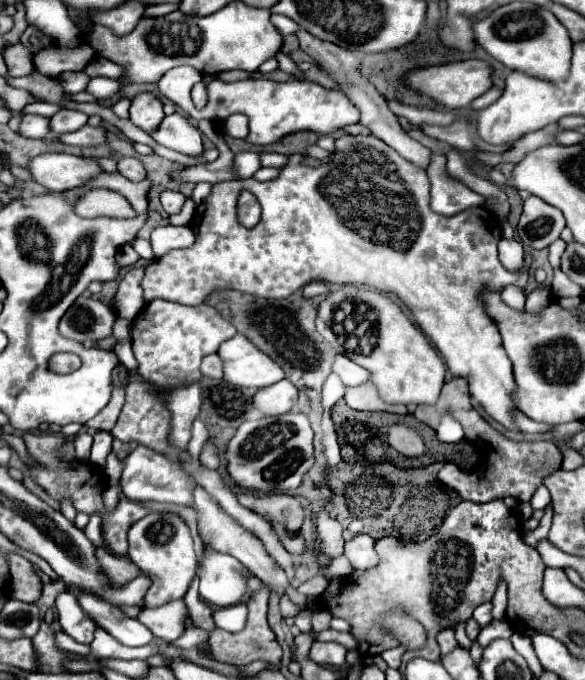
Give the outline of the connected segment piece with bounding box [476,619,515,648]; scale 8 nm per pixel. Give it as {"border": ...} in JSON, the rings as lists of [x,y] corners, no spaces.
{"border":[[[492,619],[491,622],[480,631],[476,641],[485,648],[496,638],[510,638],[514,633],[514,627],[507,620]]]}

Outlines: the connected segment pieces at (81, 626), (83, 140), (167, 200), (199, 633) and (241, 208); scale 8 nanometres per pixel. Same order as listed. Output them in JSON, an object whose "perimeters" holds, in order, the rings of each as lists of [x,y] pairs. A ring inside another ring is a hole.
{"perimeters":[[[[62,592],[56,598],[56,610],[58,610],[58,622],[68,636],[78,640],[80,644],[90,644],[94,640],[96,624],[80,608],[78,600],[70,592]]],[[[82,126],[80,130],[76,132],[66,132],[60,136],[60,140],[64,144],[72,144],[72,146],[80,146],[80,148],[86,148],[86,146],[98,146],[98,144],[104,144],[106,142],[106,136],[104,136],[104,130],[102,128],[92,128],[92,126]]],[[[164,192],[164,210],[168,214],[178,214],[184,206],[184,200],[186,196],[180,192]]],[[[190,628],[184,632],[184,636],[180,640],[176,640],[176,646],[188,650],[188,648],[198,648],[198,642],[202,642],[202,638],[208,638],[208,632],[202,628]]],[[[244,190],[244,192],[240,194],[236,212],[238,212],[238,222],[240,222],[244,228],[254,228],[254,226],[260,222],[260,204],[258,204],[258,200],[254,198],[254,194],[250,194],[248,190]]]]}

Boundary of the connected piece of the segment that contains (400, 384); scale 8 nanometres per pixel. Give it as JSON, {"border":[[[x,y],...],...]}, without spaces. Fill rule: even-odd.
{"border":[[[342,286],[318,306],[316,330],[332,348],[370,370],[372,384],[390,404],[434,404],[440,396],[446,366],[426,336],[384,294],[366,286]]]}

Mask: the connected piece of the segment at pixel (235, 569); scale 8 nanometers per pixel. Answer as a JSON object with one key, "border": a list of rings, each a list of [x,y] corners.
{"border":[[[204,548],[198,562],[200,596],[216,608],[228,608],[244,602],[248,594],[246,580],[252,572],[230,554]]]}

